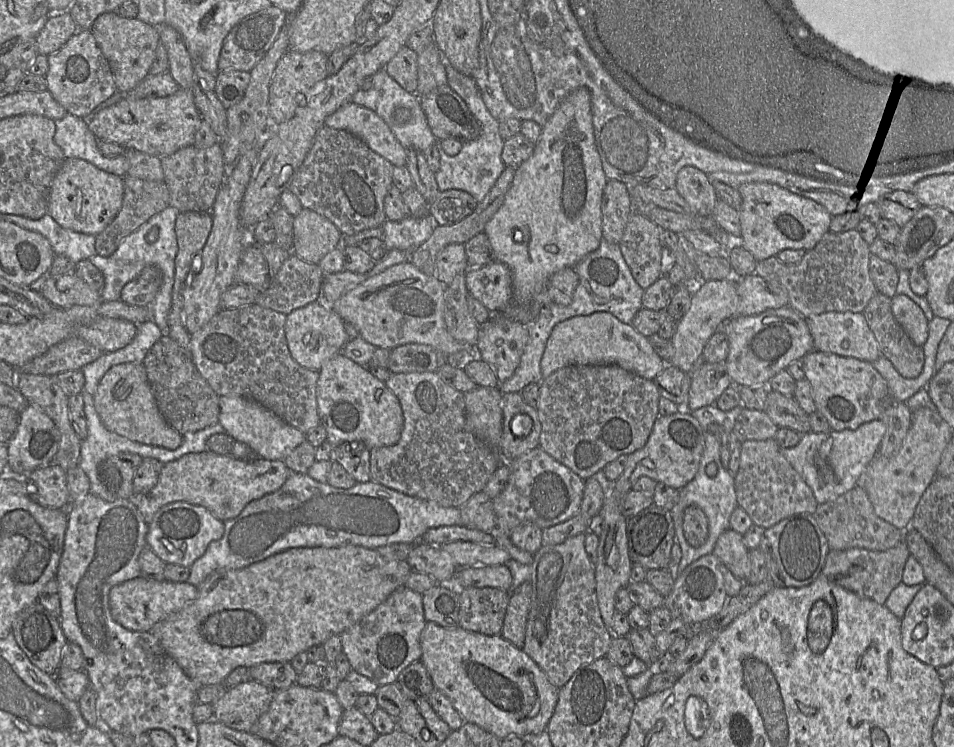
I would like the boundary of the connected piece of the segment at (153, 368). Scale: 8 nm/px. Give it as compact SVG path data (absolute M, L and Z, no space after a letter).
M162 336L148 351L143 362L158 409L165 421L184 436L218 424L219 395L200 375L188 352L168 336Z

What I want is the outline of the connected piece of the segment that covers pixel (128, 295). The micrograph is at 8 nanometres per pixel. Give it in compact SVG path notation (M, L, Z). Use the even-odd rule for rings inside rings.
M146 266L136 279L123 287L120 301L131 306L150 306L160 289L162 281L163 274L159 267Z

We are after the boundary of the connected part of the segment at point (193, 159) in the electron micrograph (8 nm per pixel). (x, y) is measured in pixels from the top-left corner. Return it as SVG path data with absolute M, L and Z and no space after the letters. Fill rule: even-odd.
M215 143L207 148L198 148L193 144L160 158L164 181L170 194L170 206L175 207L179 212L211 212L226 177L226 164L221 143Z

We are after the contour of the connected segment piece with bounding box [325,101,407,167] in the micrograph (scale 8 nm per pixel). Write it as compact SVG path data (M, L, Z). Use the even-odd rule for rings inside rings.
M352 101L347 102L326 117L325 125L353 134L394 166L407 164L407 150L397 140L389 125L368 108Z

